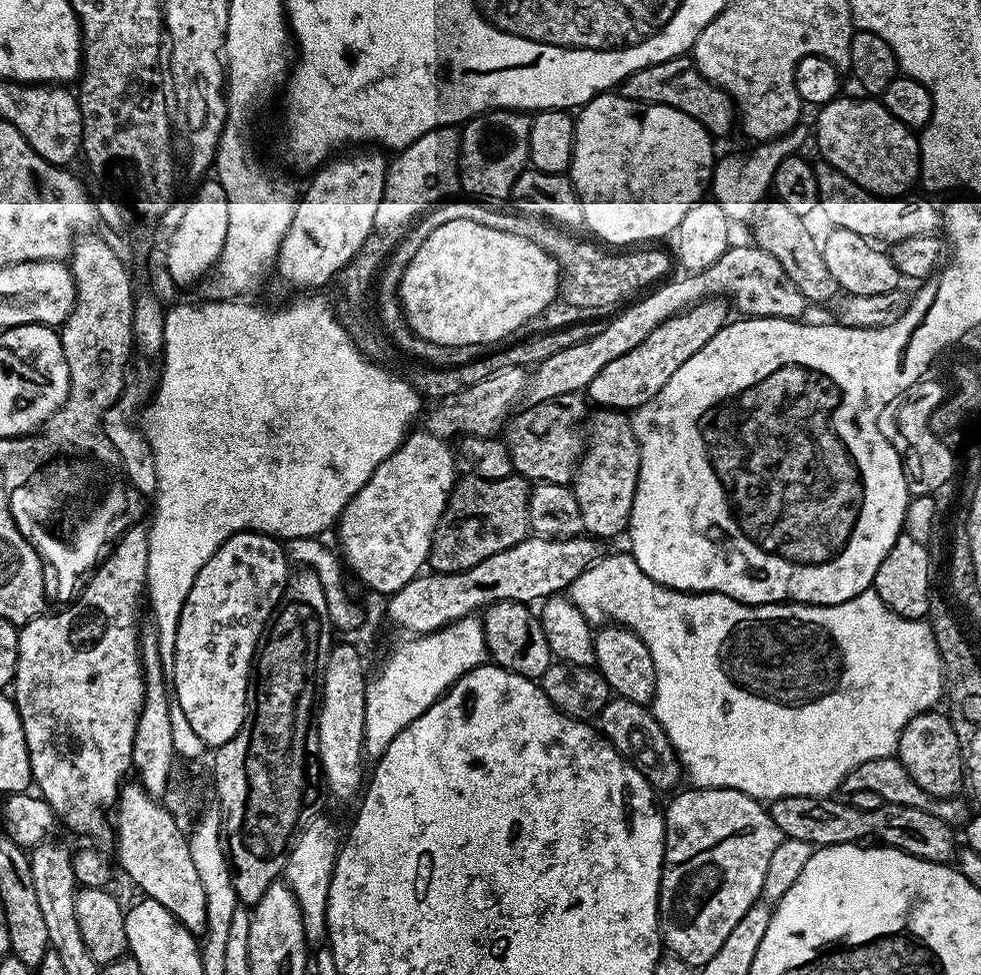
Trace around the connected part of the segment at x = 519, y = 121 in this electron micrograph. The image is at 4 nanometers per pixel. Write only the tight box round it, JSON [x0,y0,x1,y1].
[458,108,531,200]

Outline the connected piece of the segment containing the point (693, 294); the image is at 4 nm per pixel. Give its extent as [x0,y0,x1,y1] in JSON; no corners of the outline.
[526,242,806,406]

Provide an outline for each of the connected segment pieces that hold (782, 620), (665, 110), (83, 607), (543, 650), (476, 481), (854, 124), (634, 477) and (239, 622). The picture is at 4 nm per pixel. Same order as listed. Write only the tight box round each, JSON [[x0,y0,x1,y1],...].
[[570,554,944,802],[570,94,714,246],[14,524,150,836],[482,600,554,681],[427,474,531,572],[814,94,920,196],[570,410,641,538],[170,532,290,749]]

